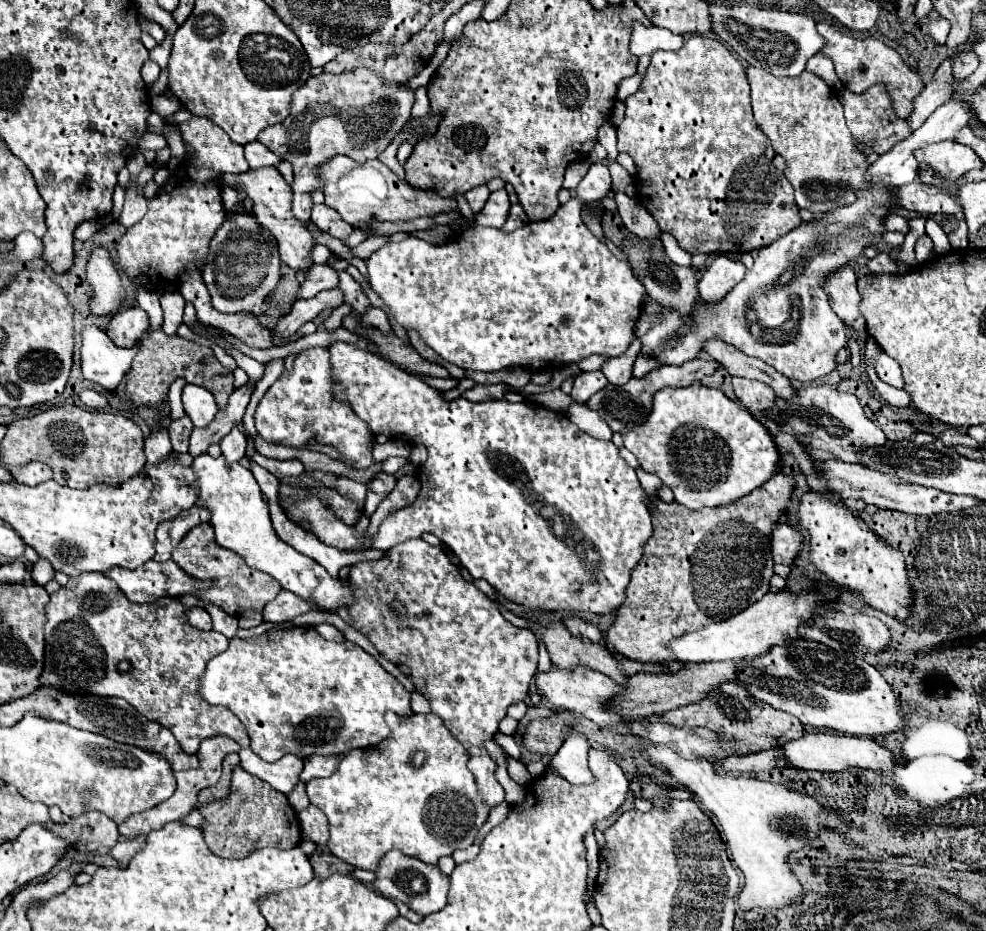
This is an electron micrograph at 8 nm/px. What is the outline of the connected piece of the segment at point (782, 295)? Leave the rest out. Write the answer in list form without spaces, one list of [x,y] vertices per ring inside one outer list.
[[[952,95],[952,99],[946,101],[942,107],[938,107],[928,117],[928,121],[920,129],[916,129],[906,141],[900,141],[888,153],[880,155],[880,159],[870,165],[870,173],[866,175],[870,189],[860,191],[856,203],[826,213],[822,223],[802,223],[800,227],[796,227],[788,235],[780,237],[776,243],[754,251],[752,253],[754,267],[750,271],[746,271],[746,277],[718,305],[708,307],[708,305],[698,303],[698,309],[694,311],[692,319],[690,317],[684,319],[678,313],[666,313],[662,325],[656,325],[646,335],[642,335],[642,351],[660,359],[662,363],[682,365],[682,363],[698,357],[698,353],[702,351],[704,339],[718,335],[724,341],[728,341],[730,345],[734,345],[736,349],[740,349],[742,353],[746,353],[748,357],[756,357],[768,365],[772,365],[776,371],[780,371],[788,379],[798,379],[802,383],[810,383],[810,381],[816,381],[816,379],[828,375],[830,371],[834,371],[838,367],[836,353],[838,353],[838,349],[846,347],[846,327],[832,310],[828,297],[820,285],[820,279],[826,273],[850,264],[862,254],[864,248],[871,246],[870,233],[884,231],[884,215],[890,213],[890,209],[894,207],[894,203],[890,201],[892,199],[890,187],[900,187],[900,185],[906,185],[916,179],[914,151],[920,147],[938,143],[938,141],[948,141],[948,139],[954,141],[956,135],[960,133],[960,129],[968,125],[970,105],[962,99],[964,99],[962,95],[960,97]]]

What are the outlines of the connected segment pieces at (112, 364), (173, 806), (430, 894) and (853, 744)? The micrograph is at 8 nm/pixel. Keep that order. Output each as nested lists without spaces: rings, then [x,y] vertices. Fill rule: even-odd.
[[[96,325],[82,327],[82,341],[80,341],[82,373],[88,381],[98,383],[106,391],[116,389],[124,373],[130,369],[130,363],[136,353],[138,347],[132,349],[114,347],[110,337]]]
[[[218,735],[218,737],[212,737],[212,739],[202,741],[202,745],[200,745],[200,749],[198,749],[198,753],[196,753],[196,757],[200,757],[200,767],[188,769],[188,771],[176,771],[174,777],[176,777],[176,781],[178,781],[178,789],[174,791],[174,795],[172,795],[168,801],[164,801],[164,803],[160,803],[160,805],[156,805],[156,807],[144,811],[144,813],[134,813],[134,815],[130,815],[124,823],[118,825],[120,837],[134,839],[134,837],[138,837],[138,835],[146,835],[148,831],[162,829],[162,827],[164,827],[166,823],[170,823],[170,821],[182,821],[182,819],[186,817],[186,813],[190,813],[190,811],[196,807],[196,803],[198,803],[198,793],[200,793],[202,789],[206,789],[206,787],[216,785],[216,781],[220,779],[220,773],[222,773],[222,759],[224,759],[228,753],[234,753],[234,751],[240,751],[240,747],[238,747],[230,737],[224,737],[224,735]]]
[[[390,851],[390,853],[386,853],[386,857],[382,857],[372,885],[378,893],[406,903],[412,911],[416,911],[420,915],[436,913],[446,905],[448,877],[440,871],[440,867],[426,865],[424,861],[418,861],[416,857],[406,857],[404,853],[398,853],[398,851]]]
[[[806,733],[800,739],[788,741],[780,747],[784,761],[800,769],[820,769],[820,771],[842,771],[848,767],[874,769],[882,775],[892,775],[894,759],[888,749],[878,745],[870,737],[852,737],[852,735],[826,735],[826,733]]]

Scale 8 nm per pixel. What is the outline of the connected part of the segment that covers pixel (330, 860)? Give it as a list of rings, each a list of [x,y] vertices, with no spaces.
[[[314,853],[314,855],[310,857],[310,863],[312,863],[312,867],[314,867],[314,875],[316,875],[316,877],[328,877],[328,875],[332,875],[332,873],[342,873],[342,875],[346,875],[346,873],[350,873],[350,871],[354,869],[354,867],[346,865],[342,859],[330,855],[330,853]]]

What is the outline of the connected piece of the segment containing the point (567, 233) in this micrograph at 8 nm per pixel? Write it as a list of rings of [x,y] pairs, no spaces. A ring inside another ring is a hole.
[[[592,163],[576,187],[576,195],[546,221],[530,221],[510,233],[472,223],[444,245],[432,245],[418,237],[384,245],[366,261],[370,285],[400,327],[414,329],[442,359],[462,369],[500,371],[518,365],[542,371],[578,363],[590,355],[620,357],[632,343],[646,291],[630,265],[596,239],[580,217],[582,203],[606,197],[610,187],[608,167]]]

